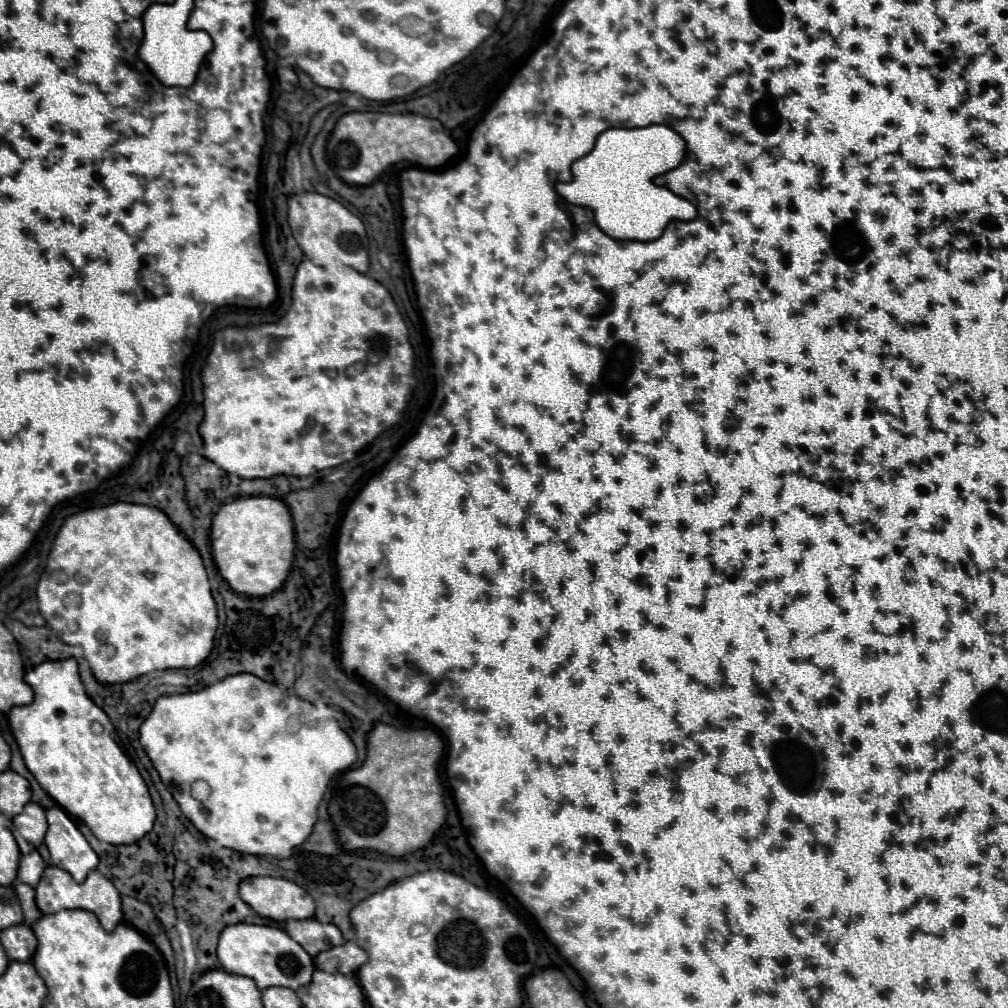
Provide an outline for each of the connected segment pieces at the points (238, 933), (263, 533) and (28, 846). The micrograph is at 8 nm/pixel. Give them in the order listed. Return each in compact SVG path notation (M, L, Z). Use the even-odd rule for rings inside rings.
M228 925L218 941L218 961L224 971L234 975L246 975L256 981L260 991L268 987L290 987L298 989L308 985L314 973L314 959L282 929L268 925Z
M240 497L222 505L214 515L210 541L218 573L236 593L268 597L284 585L294 559L294 525L280 499Z
M26 803L24 811L12 819L12 833L22 854L28 854L44 843L46 811L36 803Z

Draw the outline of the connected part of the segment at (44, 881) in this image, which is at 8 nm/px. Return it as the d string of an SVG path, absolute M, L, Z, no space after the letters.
M48 865L44 869L44 875L40 879L40 883L36 885L36 905L44 915L50 913L58 913L62 909L86 909L92 911L98 919L100 925L110 933L114 931L114 927L122 921L122 907L120 907L120 893L116 891L116 887L100 873L100 871L92 871L86 881L80 885L72 879L70 873L66 873L60 867Z

